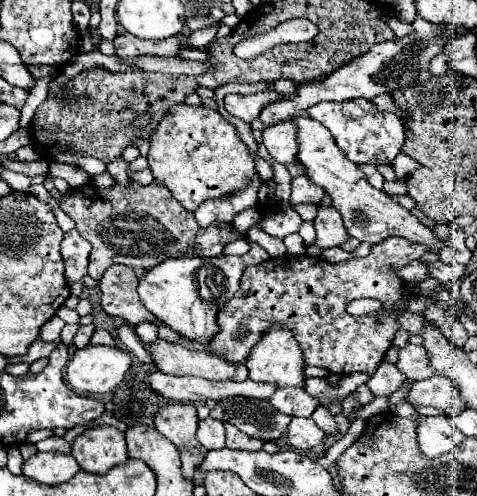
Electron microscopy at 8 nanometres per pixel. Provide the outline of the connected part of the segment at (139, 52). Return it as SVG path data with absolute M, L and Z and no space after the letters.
M118 32L114 38L116 56L140 58L140 56L174 56L180 50L178 38L172 40L140 40L130 32Z

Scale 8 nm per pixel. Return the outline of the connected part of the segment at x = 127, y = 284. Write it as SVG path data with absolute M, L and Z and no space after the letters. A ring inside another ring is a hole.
M128 266L108 268L108 272L104 272L100 280L102 308L112 316L126 320L132 326L144 320L156 320L140 302L136 288L138 288L138 278L132 268Z

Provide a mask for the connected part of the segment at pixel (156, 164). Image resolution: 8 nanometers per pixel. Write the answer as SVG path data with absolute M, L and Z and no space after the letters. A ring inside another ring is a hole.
M188 104L172 106L160 120L150 136L148 162L154 178L166 184L172 196L188 212L196 212L196 208L208 198L228 196L232 190L244 188L256 170L256 164L244 142L238 138L236 128L224 120L218 110Z

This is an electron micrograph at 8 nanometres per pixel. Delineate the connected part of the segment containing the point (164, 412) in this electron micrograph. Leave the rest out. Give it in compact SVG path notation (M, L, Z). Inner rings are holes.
M162 404L152 416L152 422L160 434L172 440L180 448L184 476L192 478L196 464L206 456L206 448L196 440L196 408L192 404Z

